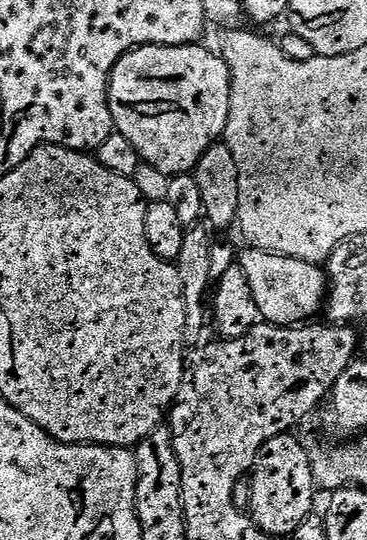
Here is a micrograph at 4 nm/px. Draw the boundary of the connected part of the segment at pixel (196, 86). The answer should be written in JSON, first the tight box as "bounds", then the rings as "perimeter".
{"bounds":[109,44,231,175],"perimeter":[[[190,44],[188,46],[139,46],[123,55],[117,62],[117,67],[113,69],[109,76],[109,107],[116,133],[127,136],[131,144],[141,154],[142,159],[148,165],[159,168],[159,172],[174,175],[188,175],[196,170],[201,157],[207,153],[209,147],[218,141],[224,135],[225,125],[229,119],[229,105],[231,104],[231,80],[229,79],[229,69],[224,58],[220,53],[204,50],[204,45]]]}

